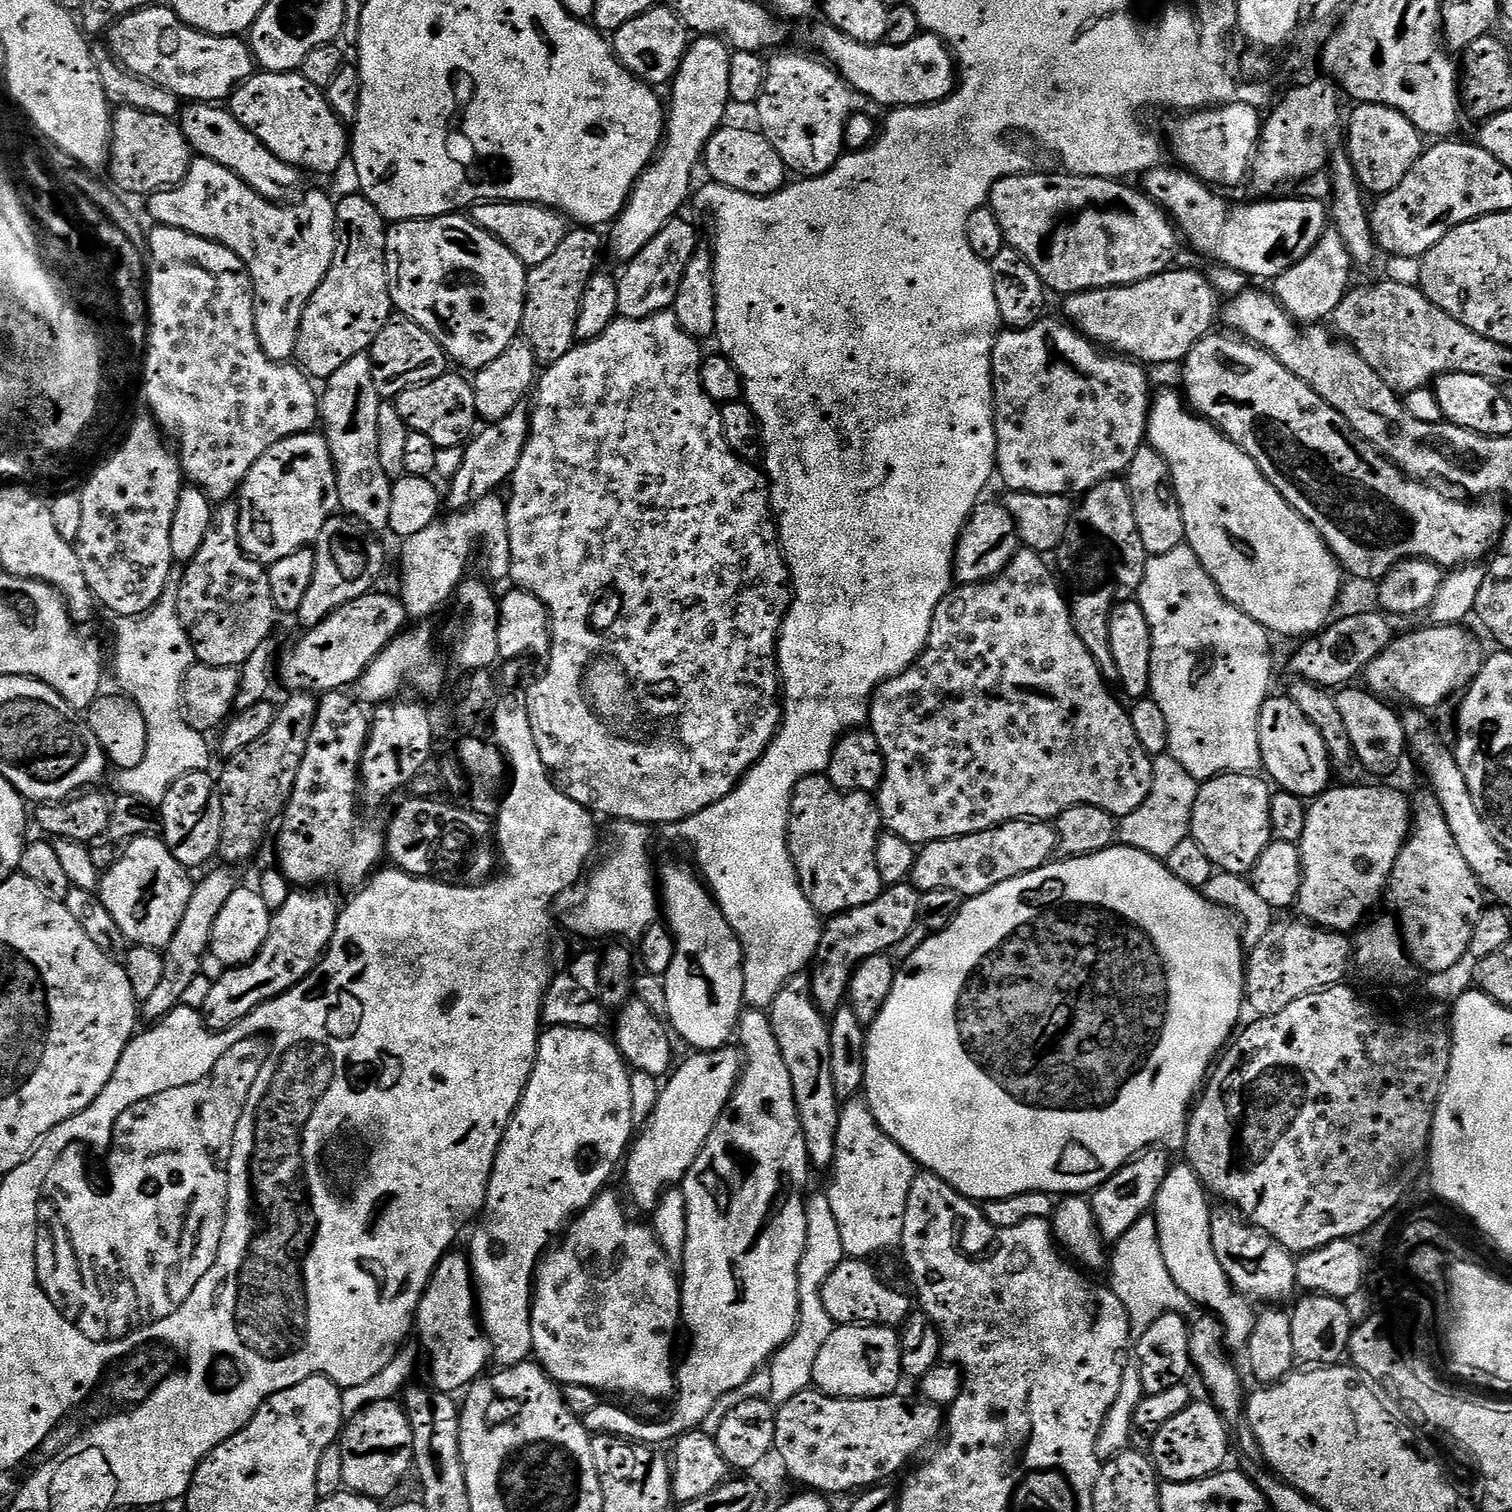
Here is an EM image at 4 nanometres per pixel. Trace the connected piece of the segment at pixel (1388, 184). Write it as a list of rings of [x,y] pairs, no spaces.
[[[1356,104],[1352,117],[1346,120],[1346,151],[1352,159],[1360,187],[1365,193],[1383,194],[1394,190],[1402,178],[1414,166],[1422,151],[1422,134],[1403,116],[1400,111],[1390,106],[1377,104]]]

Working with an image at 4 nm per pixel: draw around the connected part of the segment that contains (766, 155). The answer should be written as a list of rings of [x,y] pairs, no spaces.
[[[722,126],[710,138],[704,147],[703,167],[708,167],[708,172],[713,181],[725,184],[742,194],[755,196],[769,196],[779,192],[789,179],[790,173],[785,168],[782,158],[778,158],[778,150],[770,146],[764,133],[752,128],[728,128]]]

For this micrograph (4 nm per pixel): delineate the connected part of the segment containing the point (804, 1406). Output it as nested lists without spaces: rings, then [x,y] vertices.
[[[807,1390],[779,1405],[776,1408],[774,1449],[782,1454],[789,1477],[795,1482],[797,1480],[798,1483],[805,1484],[805,1489],[815,1490],[820,1494],[855,1493],[857,1490],[867,1490],[881,1482],[891,1481],[888,1479],[895,1472],[902,1471],[927,1444],[935,1445],[946,1428],[946,1416],[941,1405],[930,1404],[920,1398],[911,1400],[908,1396],[900,1395],[843,1400],[841,1396],[826,1396],[819,1390]]]

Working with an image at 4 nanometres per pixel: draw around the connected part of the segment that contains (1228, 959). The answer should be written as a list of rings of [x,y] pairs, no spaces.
[[[1113,846],[1113,847],[1111,847],[1111,848],[1103,848],[1103,850],[1101,850],[1101,851],[1100,851],[1100,852],[1095,852],[1095,853],[1094,853],[1094,854],[1090,854],[1090,855],[1089,855],[1089,856],[1074,856],[1074,857],[1071,857],[1071,858],[1060,858],[1060,859],[1057,859],[1057,860],[1056,860],[1056,861],[1055,861],[1055,862],[1049,862],[1049,863],[1047,863],[1047,864],[1045,864],[1045,865],[1044,865],[1044,867],[1042,867],[1042,868],[1039,868],[1039,869],[1038,869],[1038,870],[1034,870],[1034,871],[1033,871],[1033,872],[1031,872],[1031,873],[1030,873],[1030,874],[1022,874],[1022,875],[1021,875],[1021,876],[1019,876],[1019,877],[1018,877],[1018,878],[1010,878],[1010,879],[1009,879],[1009,880],[1007,880],[1007,881],[1006,881],[1006,882],[1002,882],[1002,883],[1001,883],[1001,884],[999,884],[999,885],[998,885],[998,886],[994,886],[994,887],[993,887],[993,888],[991,888],[991,889],[990,889],[990,890],[986,890],[986,891],[985,891],[985,892],[983,892],[983,893],[982,893],[982,894],[978,894],[978,895],[977,895],[977,896],[974,896],[974,897],[971,897],[971,898],[968,898],[968,899],[965,899],[965,902],[964,902],[964,905],[963,905],[963,906],[961,906],[961,907],[960,907],[960,913],[958,913],[958,914],[957,914],[957,916],[956,916],[956,917],[955,917],[955,918],[954,918],[954,922],[950,922],[950,926],[946,926],[946,927],[945,927],[945,928],[943,928],[943,930],[941,930],[941,932],[937,932],[937,933],[935,933],[935,934],[932,934],[932,935],[929,935],[929,938],[928,938],[928,940],[926,940],[926,941],[924,941],[924,942],[922,942],[922,944],[921,944],[921,945],[920,945],[920,947],[918,947],[918,950],[915,950],[915,952],[914,952],[914,954],[910,954],[910,956],[909,956],[909,957],[908,957],[908,959],[907,959],[907,960],[905,960],[905,961],[903,961],[903,963],[901,963],[901,964],[900,964],[900,965],[899,965],[899,968],[898,968],[898,971],[897,971],[897,974],[896,974],[896,977],[895,977],[895,978],[894,978],[894,986],[893,986],[893,987],[892,987],[892,989],[891,989],[891,990],[890,990],[890,998],[886,998],[886,1006],[882,1006],[882,1010],[881,1010],[881,1011],[880,1011],[880,1013],[879,1013],[879,1014],[878,1014],[878,1018],[877,1018],[877,1019],[876,1019],[876,1021],[875,1021],[875,1022],[874,1022],[874,1023],[872,1023],[872,1025],[871,1025],[871,1026],[870,1026],[870,1027],[869,1027],[869,1028],[868,1028],[868,1045],[867,1045],[867,1046],[866,1046],[866,1078],[865,1078],[865,1079],[864,1079],[864,1086],[863,1086],[863,1089],[862,1089],[862,1092],[863,1092],[863,1095],[864,1095],[864,1096],[865,1096],[865,1097],[866,1097],[866,1103],[867,1103],[867,1106],[868,1106],[868,1108],[869,1108],[869,1110],[871,1110],[871,1111],[872,1111],[872,1114],[873,1114],[873,1116],[874,1116],[874,1118],[875,1118],[875,1119],[876,1119],[876,1120],[877,1120],[877,1124],[878,1124],[878,1126],[879,1126],[879,1127],[880,1127],[880,1128],[881,1128],[881,1130],[883,1130],[883,1131],[884,1131],[884,1132],[885,1132],[885,1133],[886,1133],[886,1135],[888,1135],[888,1136],[889,1136],[889,1138],[890,1138],[890,1139],[892,1139],[892,1140],[893,1140],[893,1142],[894,1142],[894,1143],[897,1143],[897,1144],[898,1144],[898,1146],[900,1146],[900,1147],[901,1147],[901,1148],[902,1148],[902,1150],[904,1150],[904,1151],[905,1151],[905,1152],[906,1152],[906,1154],[908,1154],[908,1155],[910,1155],[910,1156],[912,1156],[912,1158],[913,1158],[913,1160],[915,1160],[915,1161],[916,1161],[916,1163],[917,1163],[917,1165],[919,1165],[919,1167],[920,1167],[920,1168],[921,1168],[921,1169],[923,1169],[923,1171],[925,1171],[925,1172],[933,1172],[933,1174],[935,1174],[935,1175],[936,1175],[936,1176],[937,1176],[937,1177],[938,1177],[938,1178],[942,1178],[942,1179],[943,1179],[943,1180],[944,1180],[944,1181],[945,1181],[945,1182],[946,1182],[946,1183],[948,1183],[948,1184],[949,1184],[949,1186],[950,1186],[950,1187],[952,1187],[952,1188],[953,1188],[953,1189],[954,1189],[954,1190],[958,1190],[958,1191],[959,1191],[959,1192],[961,1192],[961,1193],[962,1193],[962,1194],[963,1194],[963,1195],[964,1195],[964,1196],[967,1196],[967,1197],[968,1197],[968,1199],[969,1199],[969,1200],[971,1200],[971,1201],[973,1201],[973,1202],[987,1202],[987,1201],[990,1201],[990,1200],[1001,1200],[1001,1199],[1002,1199],[1002,1198],[1010,1198],[1010,1197],[1011,1197],[1011,1196],[1013,1196],[1013,1195],[1014,1195],[1014,1194],[1022,1194],[1022,1193],[1023,1193],[1023,1192],[1046,1192],[1046,1193],[1049,1193],[1049,1194],[1057,1194],[1057,1193],[1056,1193],[1056,1192],[1060,1192],[1060,1193],[1059,1193],[1059,1194],[1088,1194],[1088,1193],[1091,1193],[1091,1192],[1092,1192],[1092,1191],[1093,1191],[1093,1190],[1095,1190],[1095,1189],[1097,1189],[1097,1188],[1099,1188],[1099,1186],[1100,1186],[1100,1184],[1101,1184],[1101,1183],[1102,1183],[1102,1182],[1106,1182],[1106,1181],[1107,1181],[1107,1180],[1109,1180],[1109,1178],[1111,1178],[1111,1176],[1112,1176],[1112,1175],[1114,1175],[1114,1174],[1115,1174],[1115,1173],[1116,1173],[1116,1172],[1117,1172],[1117,1171],[1118,1171],[1118,1170],[1119,1170],[1119,1169],[1120,1169],[1120,1168],[1121,1168],[1121,1166],[1122,1166],[1122,1165],[1124,1165],[1124,1164],[1127,1164],[1127,1163],[1128,1163],[1128,1161],[1129,1161],[1129,1160],[1131,1160],[1131,1159],[1133,1159],[1133,1158],[1135,1158],[1135,1157],[1137,1157],[1137,1156],[1139,1156],[1139,1155],[1140,1155],[1140,1153],[1141,1153],[1141,1152],[1143,1152],[1143,1151],[1144,1151],[1144,1149],[1146,1149],[1146,1148],[1150,1148],[1150,1147],[1153,1147],[1153,1146],[1160,1146],[1160,1145],[1163,1145],[1163,1141],[1162,1141],[1162,1139],[1161,1139],[1161,1138],[1160,1138],[1160,1136],[1168,1136],[1168,1131],[1169,1131],[1169,1130],[1171,1130],[1171,1128],[1172,1128],[1172,1127],[1175,1127],[1175,1126],[1176,1126],[1176,1123],[1177,1123],[1177,1122],[1178,1122],[1178,1121],[1180,1121],[1180,1120],[1181,1120],[1181,1119],[1182,1119],[1182,1118],[1184,1118],[1184,1119],[1186,1119],[1186,1120],[1187,1120],[1187,1119],[1188,1119],[1188,1117],[1189,1117],[1189,1115],[1190,1115],[1190,1109],[1191,1109],[1191,1108],[1192,1108],[1192,1107],[1193,1107],[1193,1104],[1194,1104],[1194,1101],[1195,1101],[1195,1100],[1196,1100],[1196,1099],[1197,1099],[1197,1096],[1198,1096],[1198,1093],[1199,1093],[1199,1092],[1200,1092],[1200,1091],[1201,1091],[1201,1089],[1203,1089],[1203,1088],[1204,1088],[1204,1087],[1205,1087],[1205,1084],[1206,1084],[1206,1077],[1207,1077],[1207,1076],[1208,1076],[1208,1075],[1209,1075],[1209,1072],[1210,1072],[1210,1069],[1211,1069],[1211,1068],[1212,1068],[1212,1067],[1213,1067],[1213,1064],[1214,1064],[1214,1061],[1215,1061],[1215,1060],[1216,1060],[1216,1059],[1217,1059],[1217,1057],[1219,1057],[1219,1056],[1220,1056],[1220,1055],[1221,1055],[1221,1053],[1223,1053],[1223,1052],[1224,1052],[1224,1051],[1225,1051],[1225,1048],[1226,1048],[1226,1045],[1227,1045],[1227,1044],[1228,1044],[1228,1043],[1229,1043],[1229,1041],[1231,1041],[1231,1040],[1232,1040],[1232,1039],[1233,1039],[1233,1036],[1234,1036],[1234,1033],[1235,1033],[1235,1032],[1236,1032],[1236,1031],[1237,1031],[1237,1028],[1236,1028],[1236,1023],[1238,1023],[1238,1022],[1239,1022],[1239,1020],[1240,1020],[1240,1011],[1242,1011],[1242,1010],[1243,1010],[1243,1011],[1245,1011],[1245,1008],[1246,1008],[1246,997],[1245,997],[1245,995],[1244,995],[1244,974],[1245,974],[1245,971],[1246,971],[1246,944],[1245,944],[1245,941],[1244,941],[1244,940],[1243,940],[1243,939],[1242,939],[1242,932],[1241,932],[1241,929],[1240,929],[1240,928],[1239,928],[1239,927],[1238,927],[1238,928],[1237,928],[1237,929],[1236,929],[1236,924],[1237,924],[1237,921],[1236,921],[1236,920],[1235,920],[1235,919],[1233,919],[1233,920],[1234,920],[1234,921],[1232,921],[1232,920],[1231,920],[1231,918],[1230,918],[1230,917],[1228,917],[1228,916],[1231,916],[1231,915],[1229,915],[1229,913],[1228,913],[1228,912],[1227,912],[1227,911],[1225,911],[1225,909],[1222,909],[1222,908],[1220,908],[1220,907],[1218,907],[1218,906],[1217,906],[1217,905],[1216,905],[1216,904],[1212,904],[1212,903],[1211,903],[1211,902],[1210,902],[1210,901],[1208,901],[1208,900],[1207,900],[1207,899],[1206,899],[1206,897],[1205,897],[1205,896],[1204,896],[1204,894],[1203,894],[1203,891],[1200,891],[1200,890],[1197,890],[1197,889],[1194,889],[1194,888],[1191,888],[1191,887],[1190,887],[1190,886],[1186,886],[1186,882],[1181,882],[1181,880],[1179,880],[1179,879],[1178,879],[1178,878],[1174,878],[1174,874],[1170,874],[1170,870],[1169,870],[1169,869],[1168,869],[1168,865],[1167,865],[1167,863],[1165,863],[1165,861],[1164,861],[1164,860],[1163,860],[1163,859],[1160,859],[1160,858],[1158,858],[1158,857],[1154,857],[1154,856],[1151,856],[1151,855],[1150,855],[1150,854],[1148,854],[1148,853],[1144,853],[1144,852],[1143,852],[1143,851],[1142,851],[1142,850],[1140,850],[1140,849],[1134,849],[1134,848],[1129,848],[1129,847],[1125,847],[1125,846]]]

